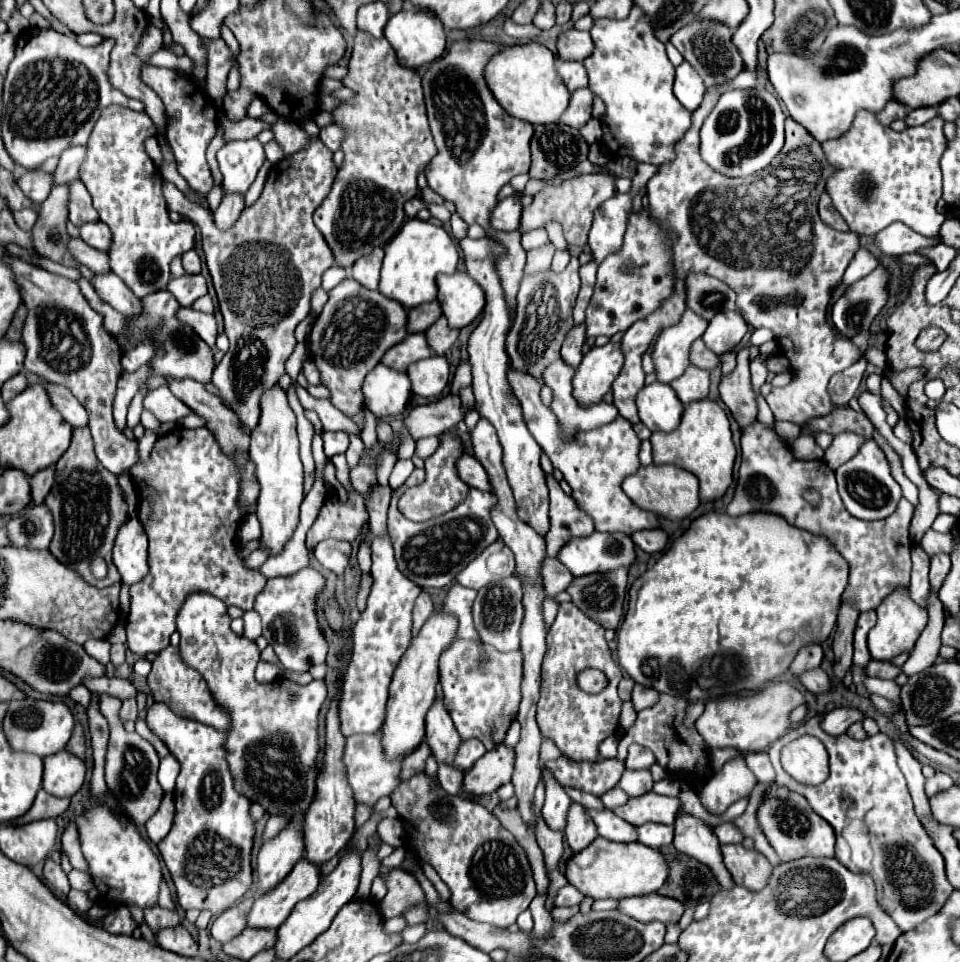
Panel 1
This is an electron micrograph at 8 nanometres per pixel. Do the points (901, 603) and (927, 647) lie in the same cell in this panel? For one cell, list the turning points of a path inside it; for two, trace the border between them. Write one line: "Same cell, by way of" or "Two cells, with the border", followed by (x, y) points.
Two cells, with the border (911, 651), (916, 646), (916, 643), (918, 642), (918, 639), (920, 638), (922, 631), (926, 628), (926, 625), (928, 624), (929, 615), (927, 609)

